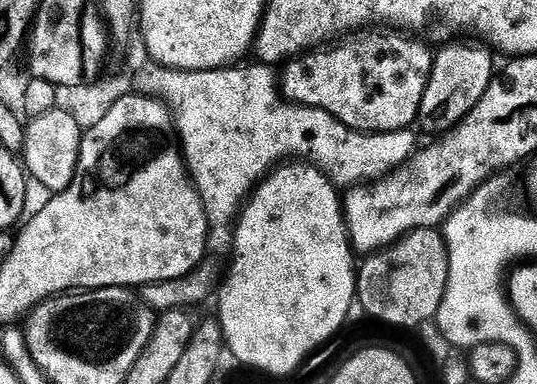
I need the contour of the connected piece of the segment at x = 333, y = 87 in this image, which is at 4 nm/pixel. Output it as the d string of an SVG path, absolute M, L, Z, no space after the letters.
M354 33L328 49L306 53L289 65L285 75L283 73L284 86L289 86L293 91L301 91L300 102L304 106L332 111L335 118L344 121L354 131L398 131L404 127L413 127L418 122L420 103L430 79L433 78L435 51L428 42L405 33L398 33L396 37L359 37Z

